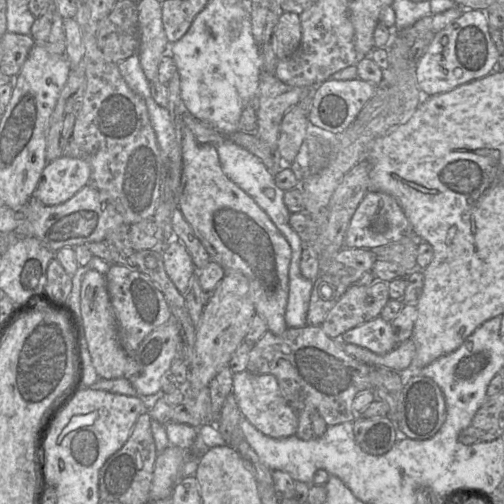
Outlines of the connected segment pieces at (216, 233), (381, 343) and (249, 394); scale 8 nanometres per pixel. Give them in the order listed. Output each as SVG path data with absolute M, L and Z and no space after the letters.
M186 125L182 127L181 154L182 174L178 208L208 251L211 260L221 265L226 273L240 272L248 279L250 297L256 313L266 321L268 330L275 335L283 334L288 328L285 322L285 310L292 257L290 244L253 198L224 174L216 146L198 142Z
M380 316L344 332L340 340L379 355L386 354L397 346L391 323Z
M248 370L233 375L232 394L241 415L264 435L280 439L296 435L298 419L283 398L277 379L272 374L253 374Z

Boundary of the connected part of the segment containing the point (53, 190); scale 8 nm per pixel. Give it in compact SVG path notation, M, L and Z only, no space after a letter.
M62 155L45 166L34 198L48 206L61 204L86 186L90 175L87 161Z

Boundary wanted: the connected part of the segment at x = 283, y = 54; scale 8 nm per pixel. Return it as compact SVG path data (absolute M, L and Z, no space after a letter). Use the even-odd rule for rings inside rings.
M284 11L276 26L275 36L277 58L284 59L292 55L301 42L300 15Z

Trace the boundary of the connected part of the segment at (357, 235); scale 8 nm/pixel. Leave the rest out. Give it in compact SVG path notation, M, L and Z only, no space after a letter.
M368 191L351 218L346 232L345 247L375 248L413 235L412 224L393 196L380 191Z

